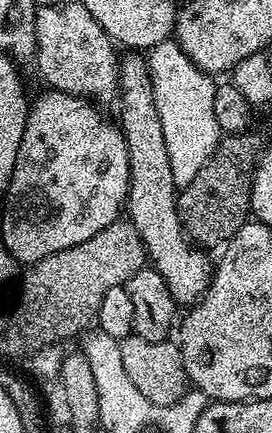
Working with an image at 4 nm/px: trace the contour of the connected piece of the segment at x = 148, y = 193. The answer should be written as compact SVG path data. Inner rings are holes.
M140 54L124 55L118 60L118 127L124 133L124 141L128 147L126 216L142 238L151 267L162 274L177 305L191 306L200 299L212 280L214 264L211 259L208 261L209 253L205 249L190 243L180 220L180 212L176 209L178 186L170 174L170 160L166 158L166 138L162 138L162 122L158 118L158 106L154 106L154 90L147 59Z

